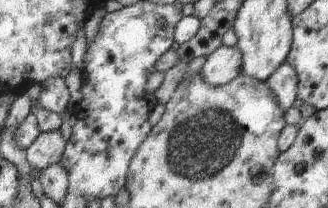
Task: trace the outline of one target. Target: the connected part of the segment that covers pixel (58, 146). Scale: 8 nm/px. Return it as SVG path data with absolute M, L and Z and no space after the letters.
M60 130L41 133L25 150L28 163L38 170L46 166L59 166L67 141Z

